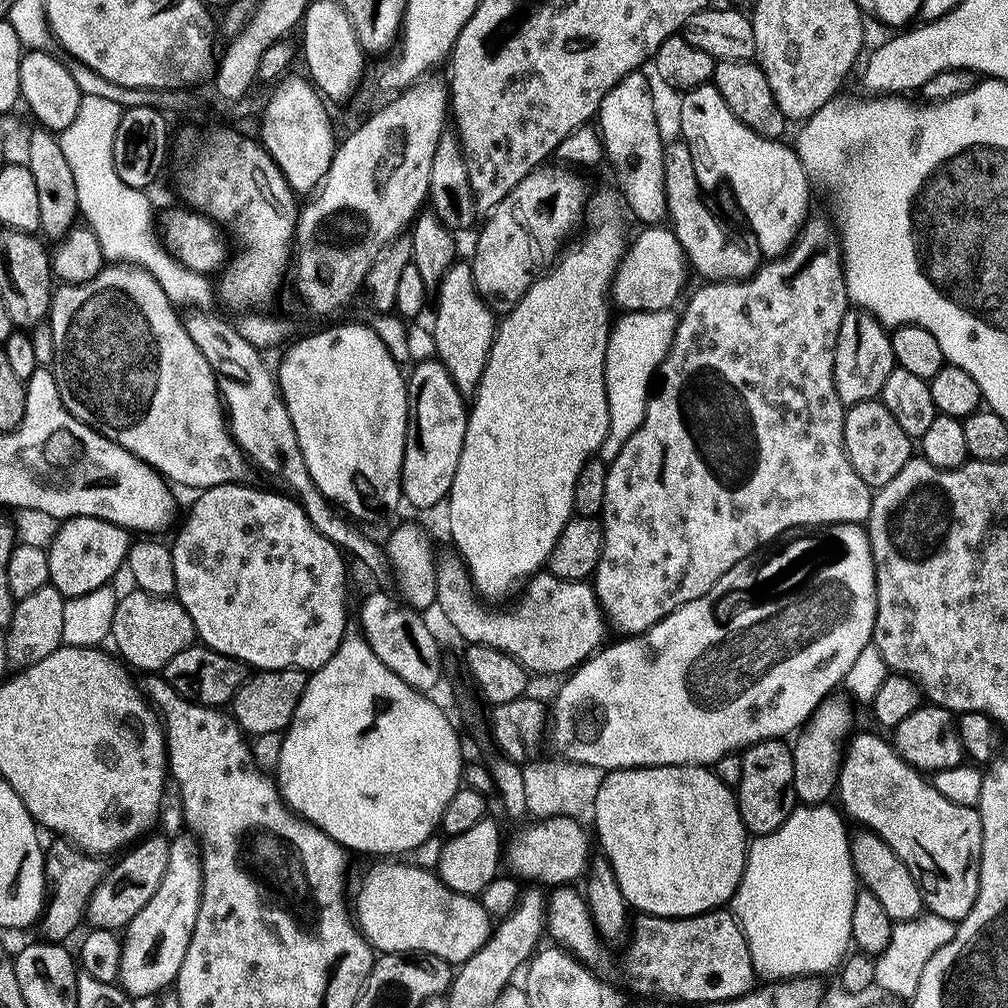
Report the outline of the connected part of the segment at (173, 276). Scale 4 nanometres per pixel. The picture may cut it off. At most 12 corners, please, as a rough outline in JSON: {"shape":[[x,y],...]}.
{"shape":[[85,93],[58,136],[105,261],[142,268],[174,306],[209,275],[160,243],[148,194],[114,168],[123,107]]}

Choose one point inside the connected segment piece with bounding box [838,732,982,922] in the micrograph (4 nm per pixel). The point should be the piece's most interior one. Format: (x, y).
(939, 842)

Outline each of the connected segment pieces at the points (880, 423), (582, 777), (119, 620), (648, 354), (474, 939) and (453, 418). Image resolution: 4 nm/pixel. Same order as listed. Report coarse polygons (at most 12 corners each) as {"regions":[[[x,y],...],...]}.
{"regions":[[[879,399],[844,414],[852,469],[875,490],[914,456]],[[522,766],[526,813],[596,823],[602,767]],[[131,590],[111,639],[125,665],[156,674],[197,639],[175,598]],[[675,311],[625,312],[608,333],[611,462],[644,420]],[[376,862],[354,920],[380,954],[459,966],[484,905],[412,864]],[[439,359],[407,377],[402,496],[448,495],[468,408]]]}

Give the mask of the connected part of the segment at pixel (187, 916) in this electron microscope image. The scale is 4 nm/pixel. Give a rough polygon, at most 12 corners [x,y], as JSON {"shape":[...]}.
{"shape":[[173,843],[154,898],[122,932],[129,996],[175,985],[198,918],[202,870]]}

